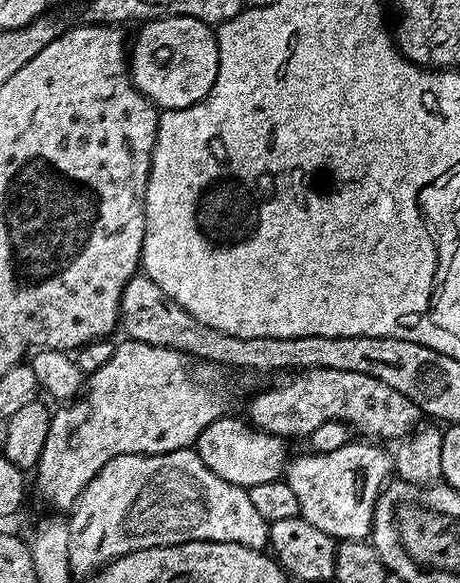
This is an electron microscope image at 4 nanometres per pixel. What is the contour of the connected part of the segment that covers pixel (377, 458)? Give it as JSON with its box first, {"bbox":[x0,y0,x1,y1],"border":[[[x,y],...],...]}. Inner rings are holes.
{"bbox":[285,441,395,541],"border":[[[352,441],[341,445],[341,449],[333,449],[332,451],[320,451],[318,453],[306,453],[307,455],[299,455],[290,460],[289,466],[285,472],[287,484],[293,489],[293,493],[297,493],[297,501],[299,502],[299,513],[305,521],[309,521],[309,525],[317,525],[317,529],[321,529],[321,533],[329,533],[337,541],[344,539],[362,539],[366,540],[371,533],[371,526],[375,520],[375,502],[379,500],[379,494],[382,493],[384,487],[387,486],[392,478],[395,469],[395,460],[390,450],[386,451],[386,446],[376,445],[371,441]]]}

